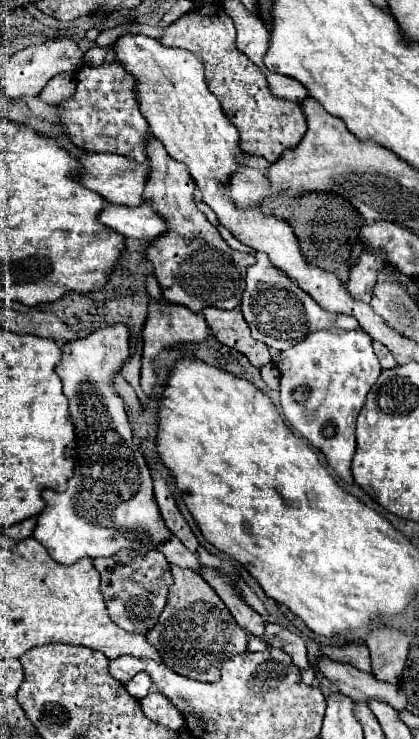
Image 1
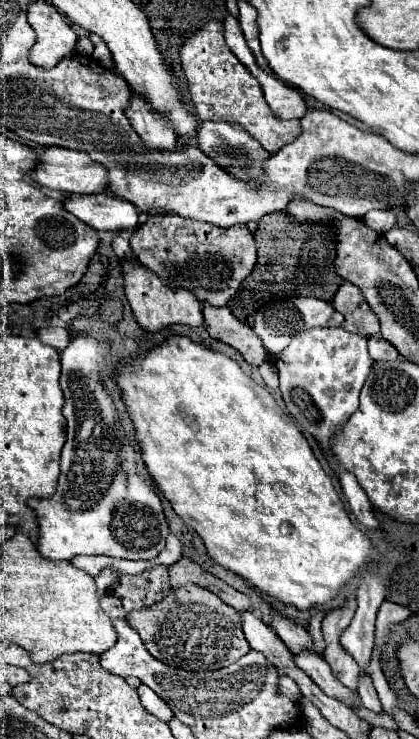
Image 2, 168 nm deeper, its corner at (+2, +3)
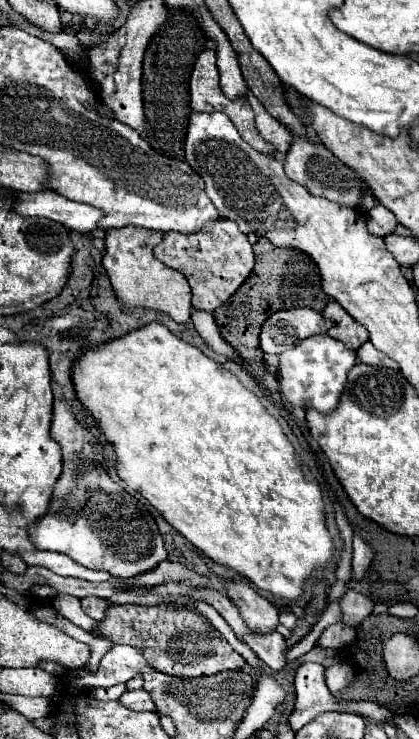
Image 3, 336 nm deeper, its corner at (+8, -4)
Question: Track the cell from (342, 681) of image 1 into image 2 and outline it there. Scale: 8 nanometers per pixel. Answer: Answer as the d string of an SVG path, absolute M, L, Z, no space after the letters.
M275 615L273 617L273 627L277 631L277 635L281 637L281 641L289 647L289 651L293 655L299 655L303 651L309 651L309 653L319 653L315 649L315 643L313 643L313 637L297 623L281 617L281 615Z

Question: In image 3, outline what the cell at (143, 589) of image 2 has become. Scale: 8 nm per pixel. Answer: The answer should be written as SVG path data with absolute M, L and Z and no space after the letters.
M95 596L83 598L81 604L83 604L83 612L85 612L89 618L93 618L93 620L103 620L103 618L105 618L105 610L111 606L111 604L105 602L103 598L95 598Z

